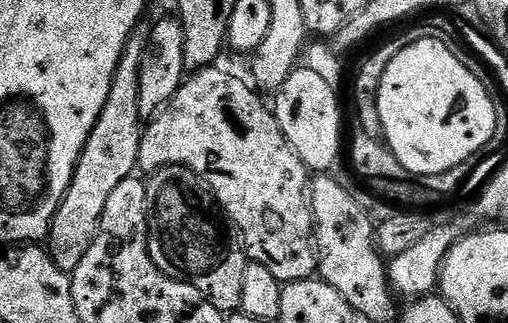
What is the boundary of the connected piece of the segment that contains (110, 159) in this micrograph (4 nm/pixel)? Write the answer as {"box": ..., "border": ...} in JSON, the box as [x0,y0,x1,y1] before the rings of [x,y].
{"box":[48,25,150,273],"border":[[[139,25],[124,49],[108,101],[82,150],[82,156],[74,170],[72,185],[68,187],[60,209],[56,209],[56,217],[52,221],[48,236],[48,250],[52,261],[56,261],[59,269],[67,273],[73,273],[76,265],[84,261],[84,253],[92,249],[92,241],[96,241],[100,221],[104,217],[104,205],[108,205],[108,197],[112,197],[116,185],[131,178],[138,167],[140,141],[144,130],[144,120],[140,113],[138,74],[149,41],[150,27]]]}

